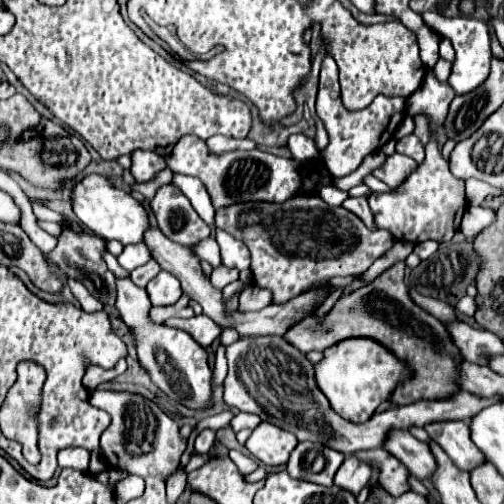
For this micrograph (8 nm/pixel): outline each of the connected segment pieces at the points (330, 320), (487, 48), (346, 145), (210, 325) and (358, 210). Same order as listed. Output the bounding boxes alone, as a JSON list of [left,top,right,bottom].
[[285,263,463,405],[421,11,491,95],[315,55,405,179],[165,315,221,347],[343,195,375,229]]

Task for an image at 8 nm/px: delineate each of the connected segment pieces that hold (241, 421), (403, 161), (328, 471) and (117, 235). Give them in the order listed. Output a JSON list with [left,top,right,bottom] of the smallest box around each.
[[231,413,261,431],[373,153,417,187],[287,441,343,485],[71,173,149,245]]

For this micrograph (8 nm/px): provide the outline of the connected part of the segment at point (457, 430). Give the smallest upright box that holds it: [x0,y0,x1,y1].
[425,421,485,471]

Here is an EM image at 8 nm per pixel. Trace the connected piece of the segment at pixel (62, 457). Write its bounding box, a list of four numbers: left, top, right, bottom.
[59,447,89,471]

